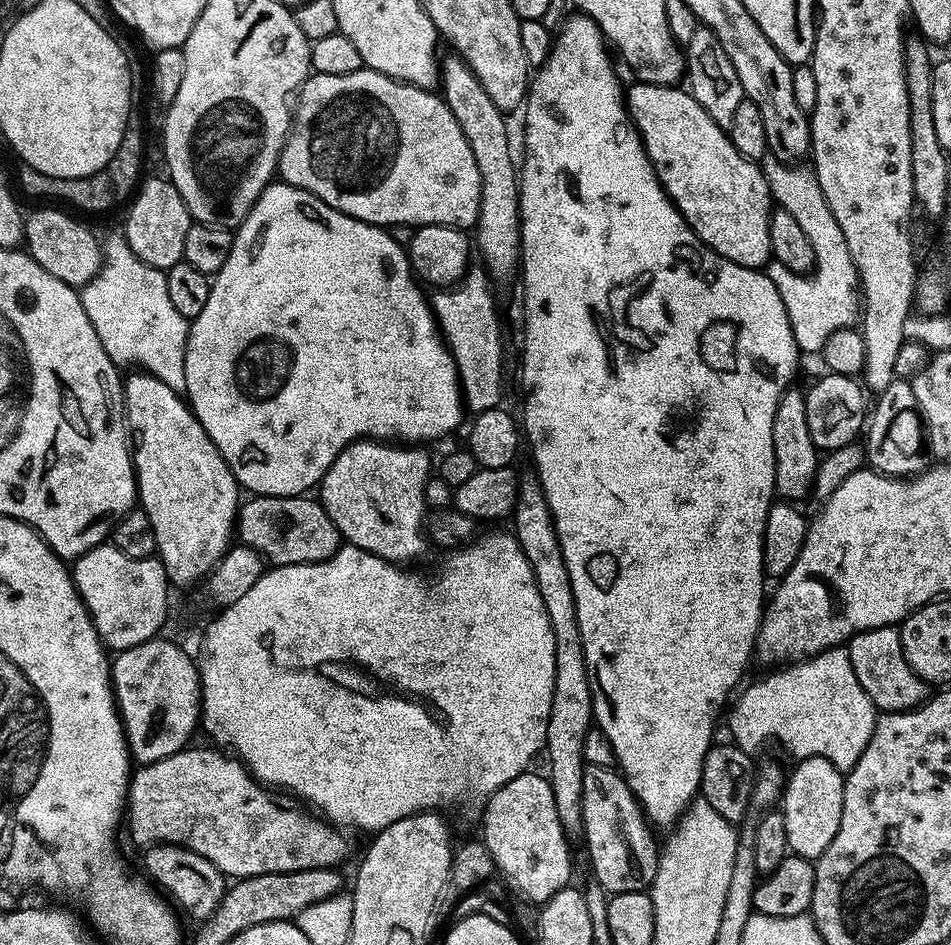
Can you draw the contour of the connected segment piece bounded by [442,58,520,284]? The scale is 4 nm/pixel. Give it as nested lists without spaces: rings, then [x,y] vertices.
[[[459,58],[443,61],[442,64],[442,99],[454,114],[458,126],[462,126],[462,134],[466,134],[466,142],[470,142],[470,150],[474,154],[474,162],[478,162],[478,178],[480,179],[480,213],[474,225],[474,248],[480,251],[483,267],[493,281],[508,284],[517,279],[520,262],[520,174],[518,160],[512,157],[512,144],[508,141],[508,124],[505,113],[486,94],[486,90],[478,82],[468,65]]]

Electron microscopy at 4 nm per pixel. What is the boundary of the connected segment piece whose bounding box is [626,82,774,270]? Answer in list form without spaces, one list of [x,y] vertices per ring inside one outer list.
[[[643,82],[633,85],[626,92],[629,117],[644,142],[644,149],[648,152],[648,159],[654,166],[660,184],[676,209],[682,213],[698,239],[708,248],[713,248],[719,256],[724,256],[738,266],[763,269],[764,263],[773,259],[770,217],[774,211],[774,201],[768,190],[768,179],[764,176],[763,167],[757,161],[747,160],[738,154],[727,131],[719,128],[714,118],[710,118],[710,114],[698,106],[691,92],[680,86]]]

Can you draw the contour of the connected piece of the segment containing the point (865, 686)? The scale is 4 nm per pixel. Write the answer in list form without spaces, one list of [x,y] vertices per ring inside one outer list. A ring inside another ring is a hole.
[[[895,627],[871,628],[865,632],[860,632],[847,641],[846,647],[850,662],[854,666],[854,674],[862,686],[862,690],[866,690],[866,694],[872,699],[872,705],[880,712],[911,712],[921,707],[929,699],[929,685],[925,684],[923,678],[906,662],[900,633]]]

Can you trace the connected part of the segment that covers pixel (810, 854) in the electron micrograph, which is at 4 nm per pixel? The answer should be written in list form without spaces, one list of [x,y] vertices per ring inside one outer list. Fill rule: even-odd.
[[[805,756],[787,777],[782,792],[782,811],[786,818],[788,847],[795,855],[815,861],[834,842],[842,822],[844,776],[829,760],[821,756]]]

